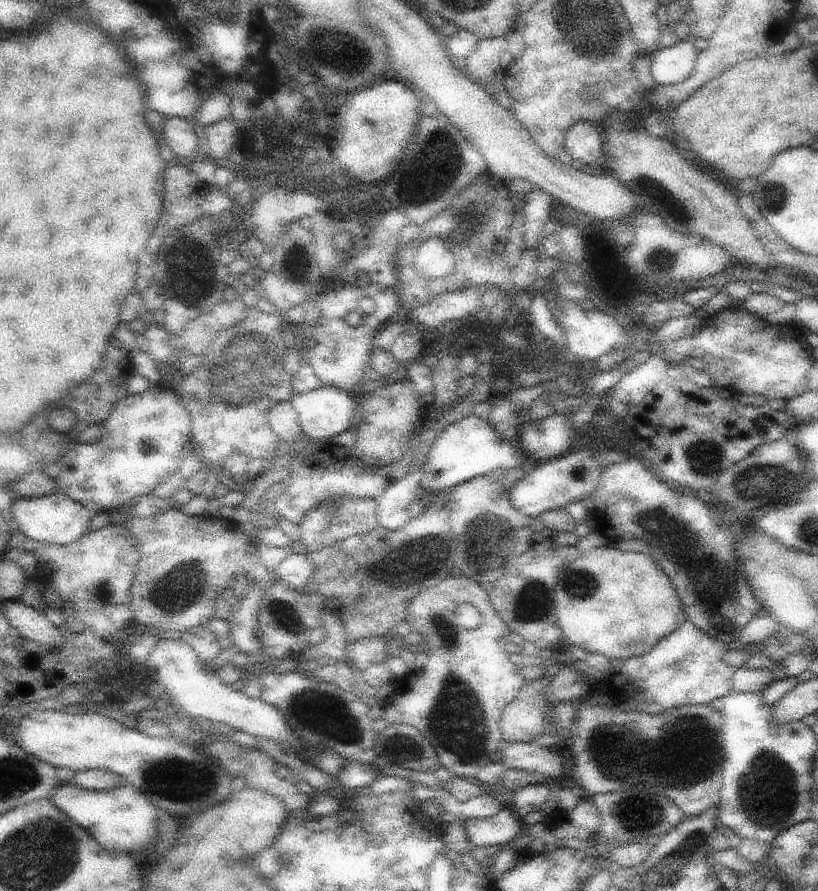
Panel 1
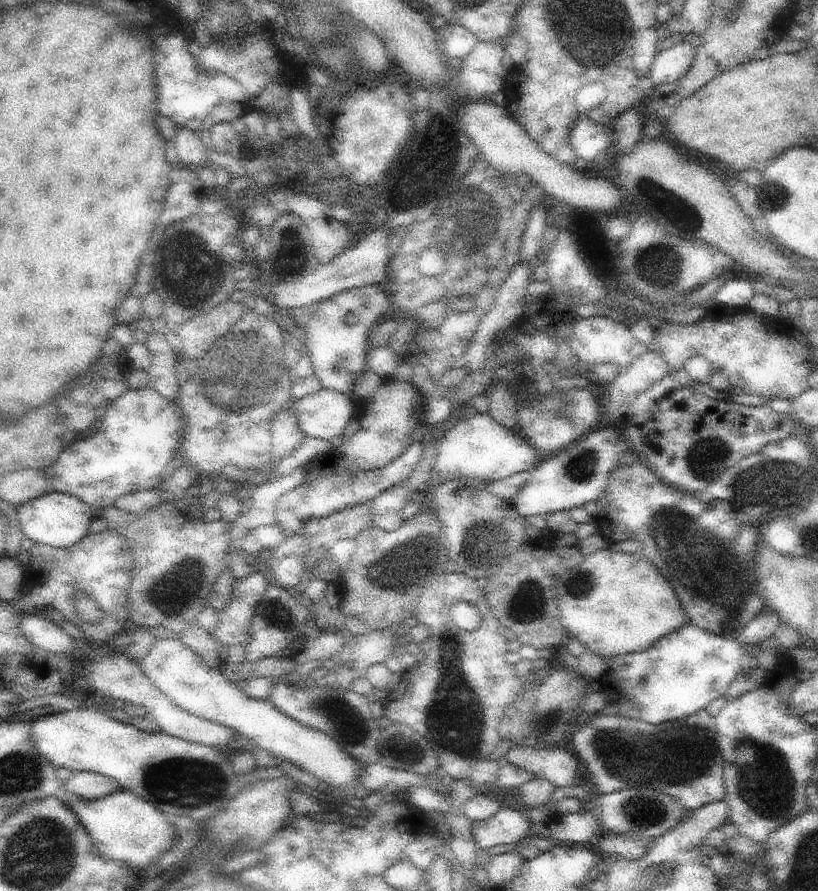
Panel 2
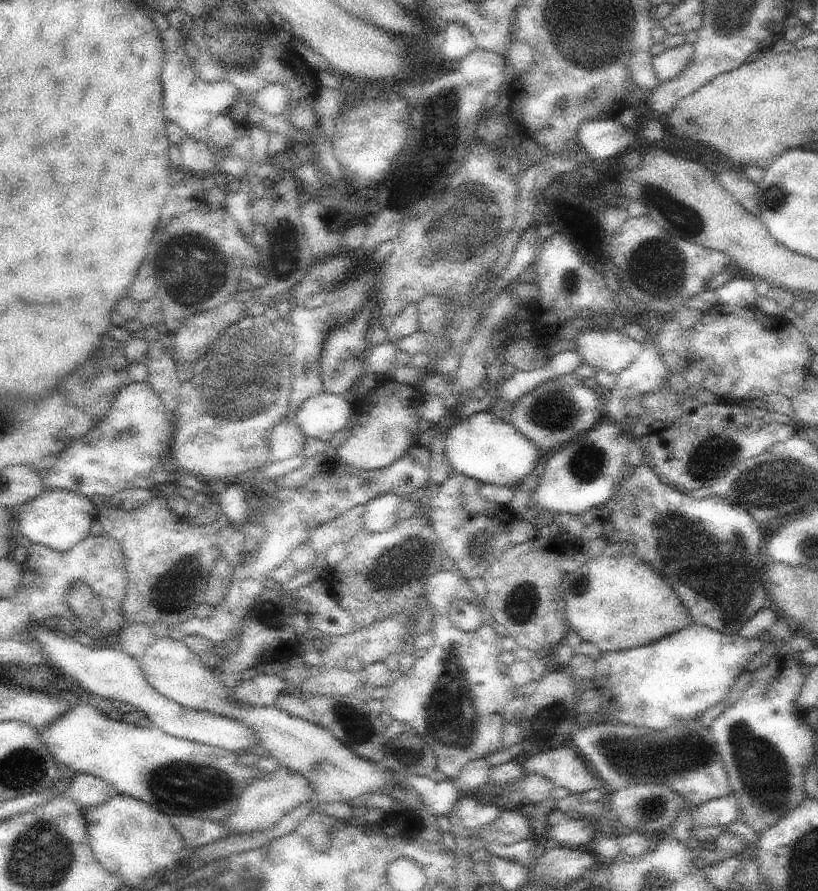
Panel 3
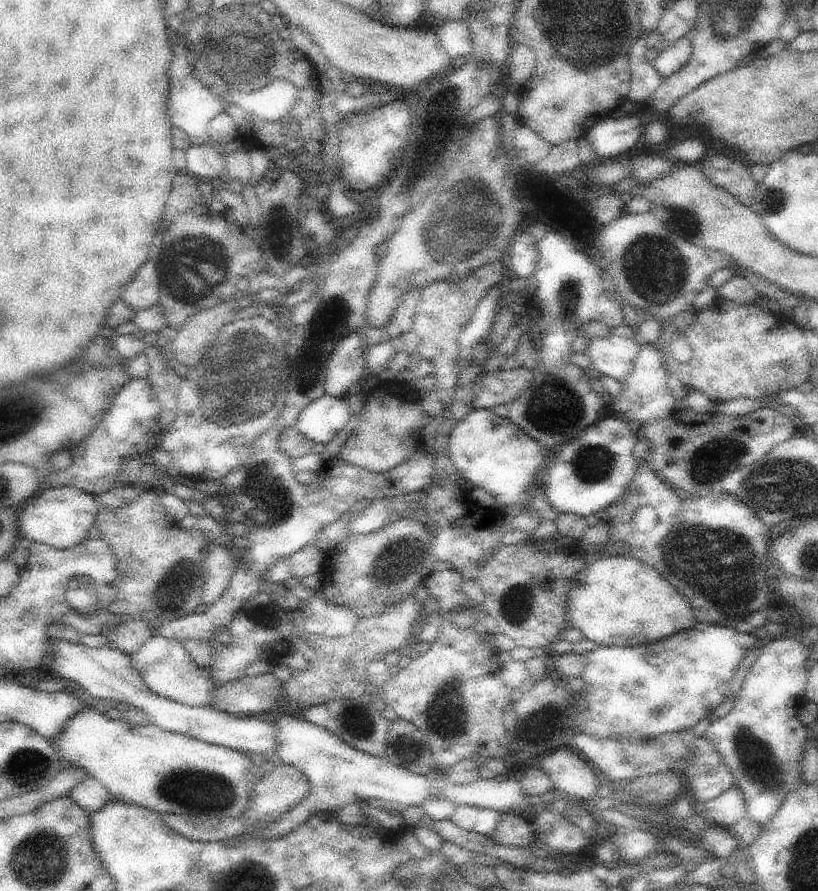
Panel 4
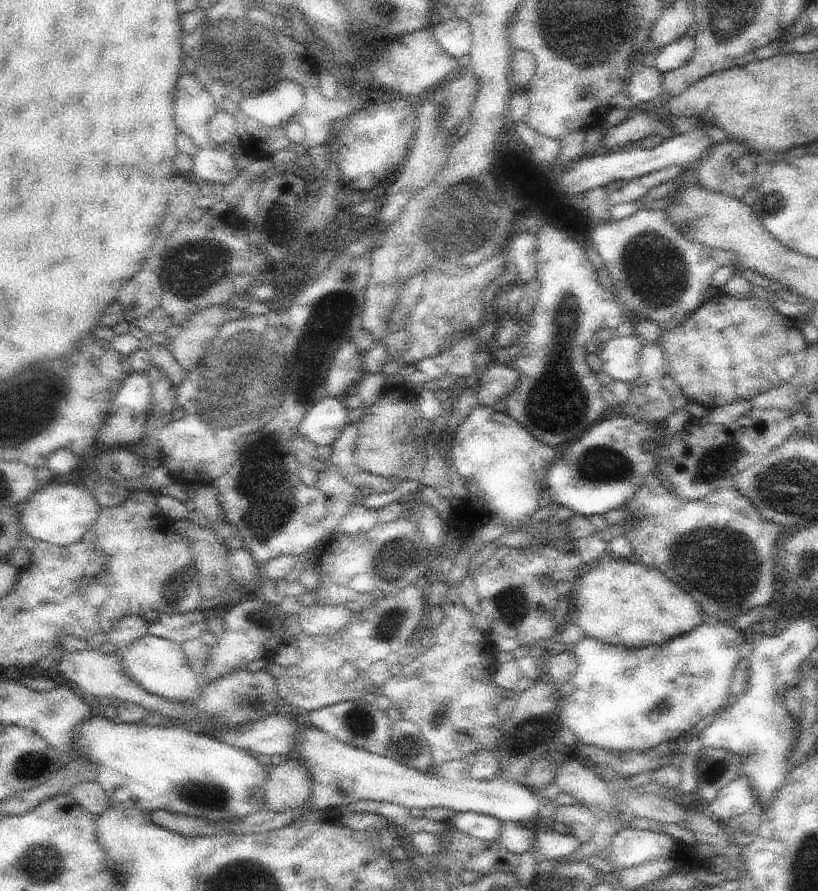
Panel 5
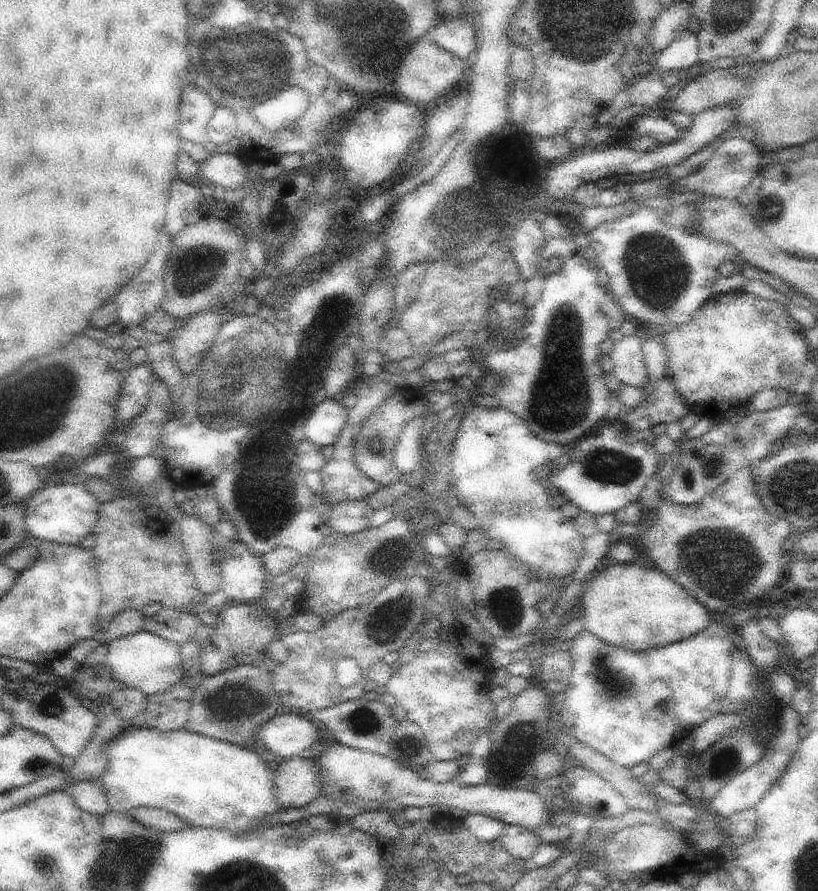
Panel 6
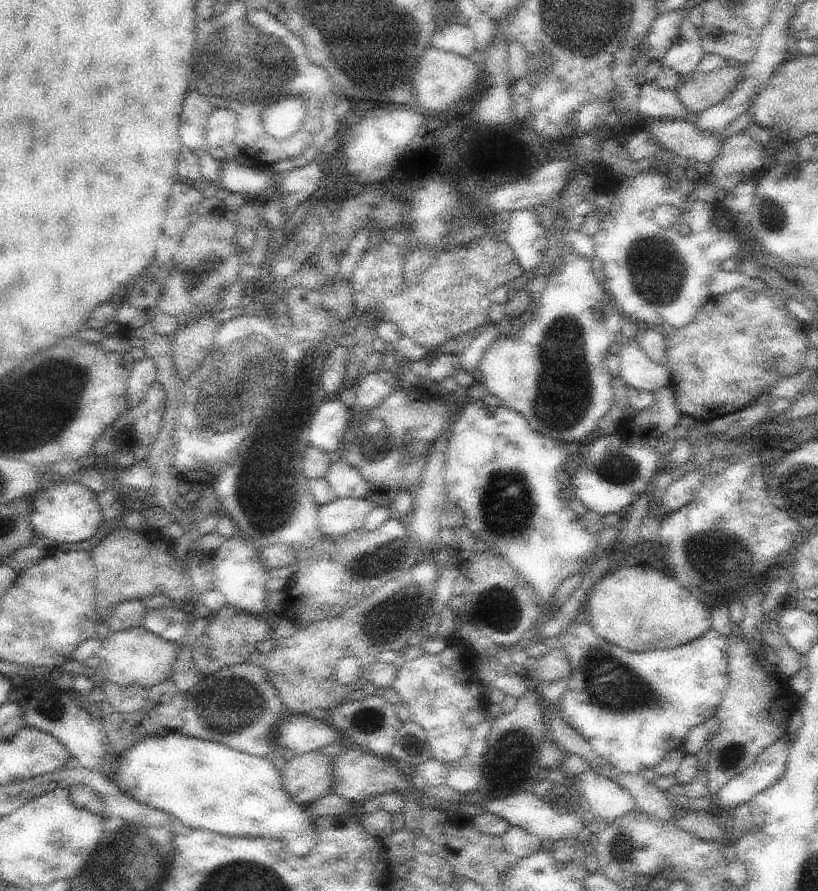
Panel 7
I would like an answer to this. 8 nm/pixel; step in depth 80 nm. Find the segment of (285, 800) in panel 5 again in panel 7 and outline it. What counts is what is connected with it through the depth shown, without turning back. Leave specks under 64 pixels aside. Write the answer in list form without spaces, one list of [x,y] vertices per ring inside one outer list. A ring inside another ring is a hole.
[[[310,751],[302,754],[286,756],[286,764],[280,771],[283,785],[290,798],[307,807],[313,802],[320,800],[332,791],[333,783],[333,758],[332,755],[319,754]]]

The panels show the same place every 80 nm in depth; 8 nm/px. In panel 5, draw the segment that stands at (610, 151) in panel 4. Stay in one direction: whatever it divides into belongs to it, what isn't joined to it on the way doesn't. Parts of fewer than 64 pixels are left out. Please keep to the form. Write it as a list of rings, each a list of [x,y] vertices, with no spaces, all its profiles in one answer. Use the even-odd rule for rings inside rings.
[[[632,112],[615,127],[602,131],[603,139],[600,150],[615,151],[620,150],[626,144],[634,144],[638,140],[644,140],[648,135],[658,133],[664,140],[672,136],[672,132],[659,114],[649,112]]]

